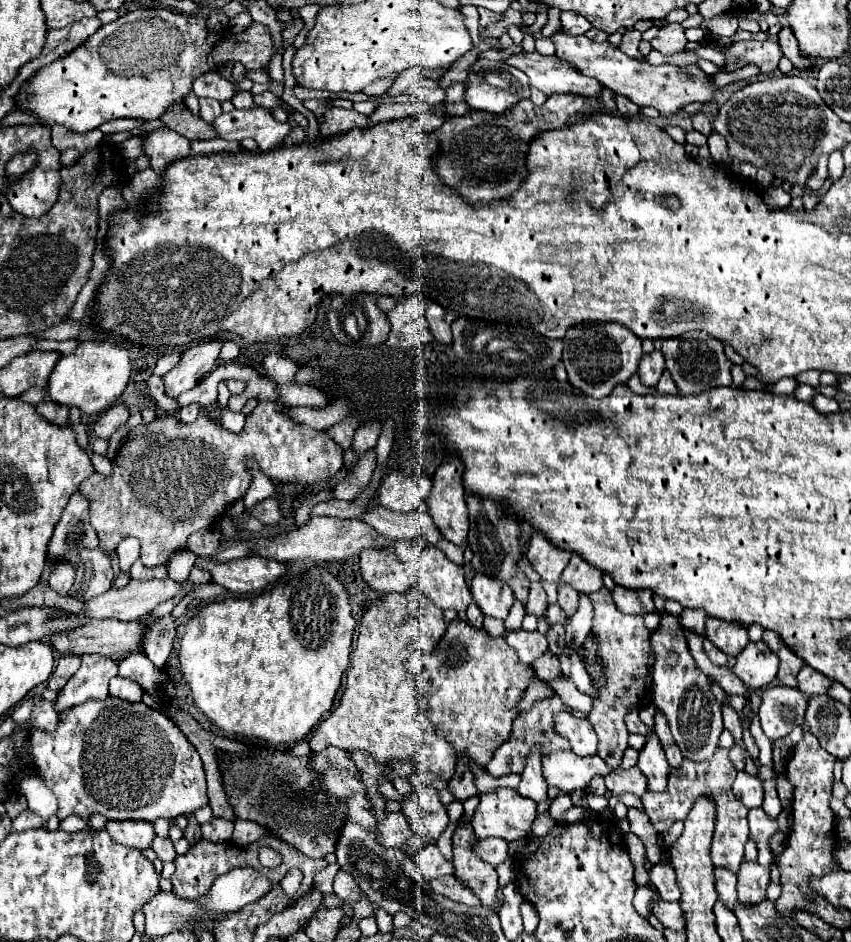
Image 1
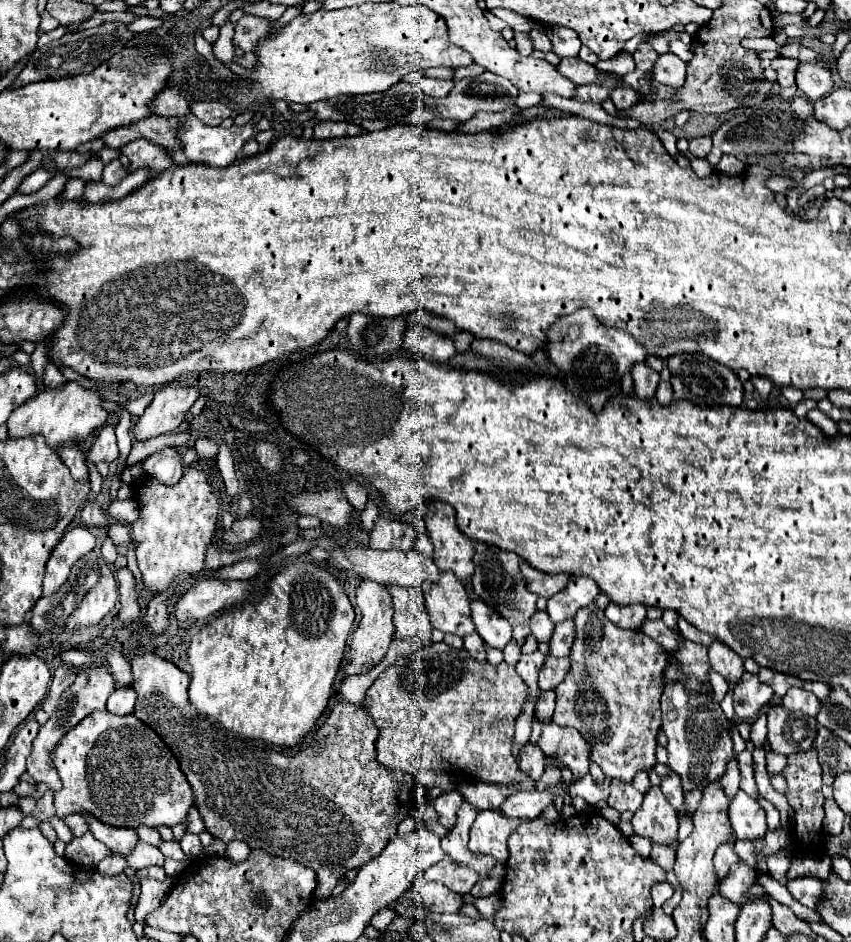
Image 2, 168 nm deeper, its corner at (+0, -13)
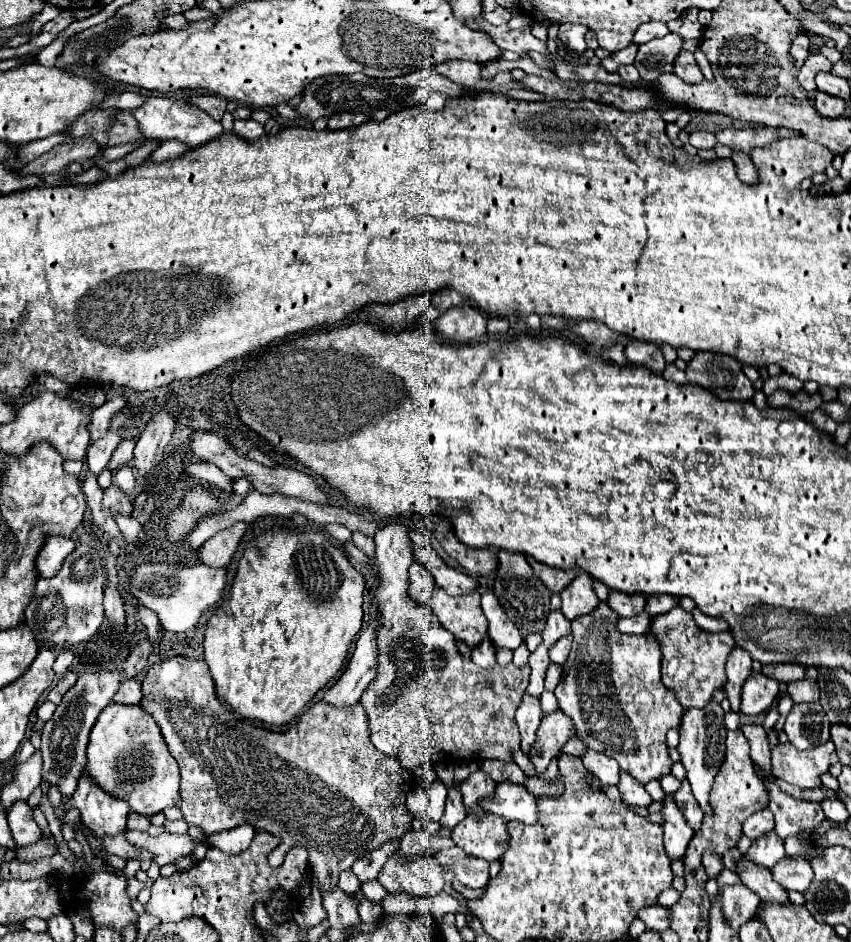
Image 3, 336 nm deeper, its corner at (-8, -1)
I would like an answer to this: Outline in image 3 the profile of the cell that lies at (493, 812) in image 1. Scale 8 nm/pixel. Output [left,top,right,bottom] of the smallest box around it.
[452,813,508,861]

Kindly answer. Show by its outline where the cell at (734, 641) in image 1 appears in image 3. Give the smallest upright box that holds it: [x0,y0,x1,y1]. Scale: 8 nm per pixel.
[724,647,752,713]

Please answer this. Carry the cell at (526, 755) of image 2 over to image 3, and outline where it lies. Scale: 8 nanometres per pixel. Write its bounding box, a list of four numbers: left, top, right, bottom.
[516,693,542,755]

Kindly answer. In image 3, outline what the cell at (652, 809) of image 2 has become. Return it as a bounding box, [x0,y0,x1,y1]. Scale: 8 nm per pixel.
[662,795,694,859]

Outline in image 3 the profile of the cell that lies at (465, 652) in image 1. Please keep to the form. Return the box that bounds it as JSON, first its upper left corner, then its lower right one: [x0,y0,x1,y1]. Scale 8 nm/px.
[360,523,530,769]

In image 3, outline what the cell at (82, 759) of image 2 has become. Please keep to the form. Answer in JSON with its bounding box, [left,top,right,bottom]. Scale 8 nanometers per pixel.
[84,703,180,815]

